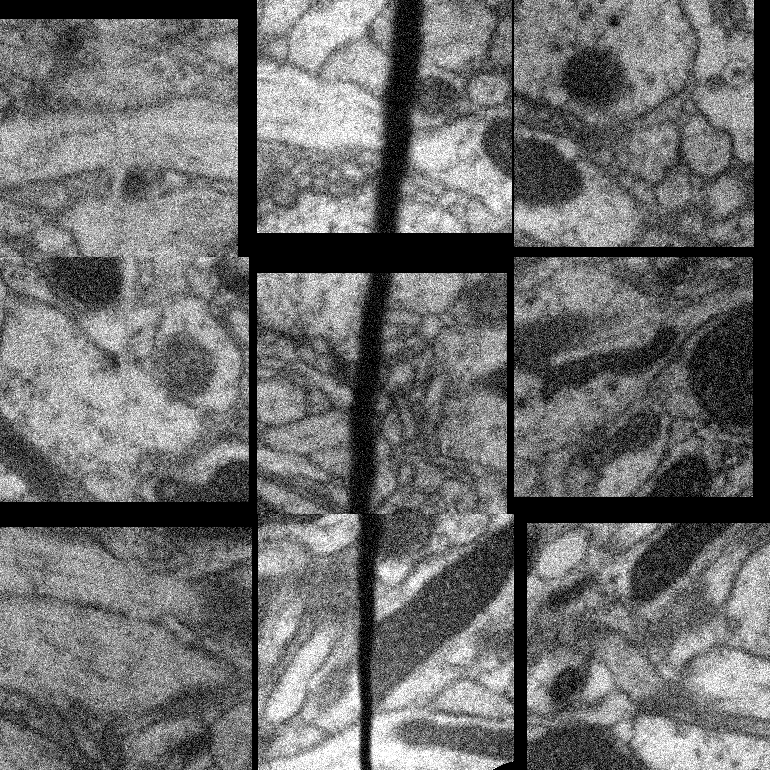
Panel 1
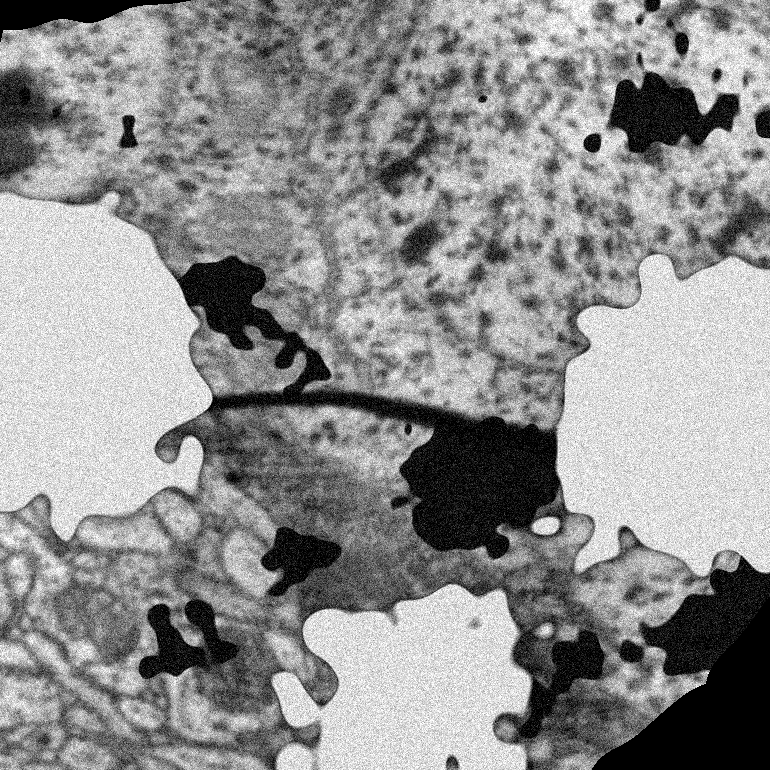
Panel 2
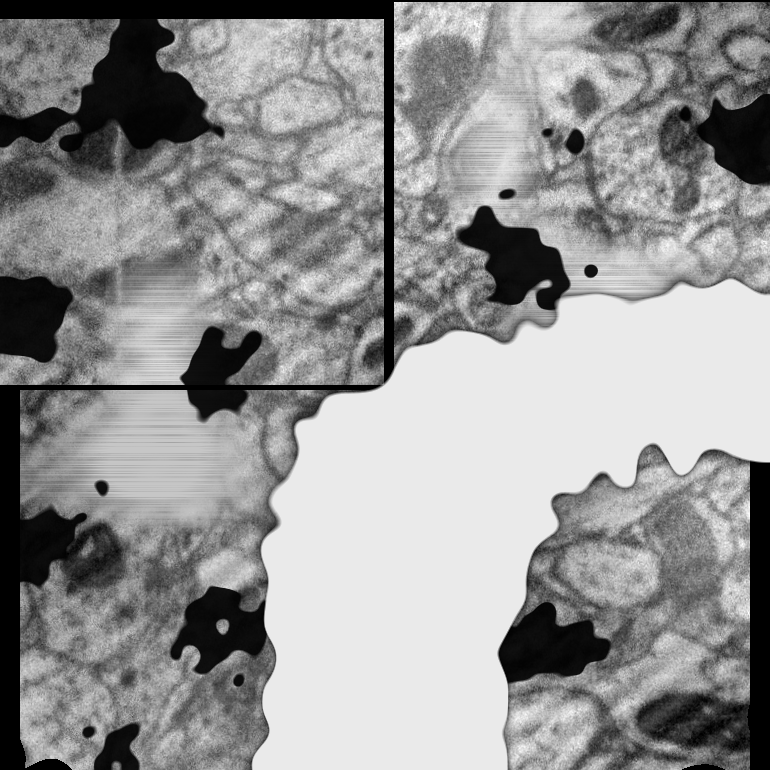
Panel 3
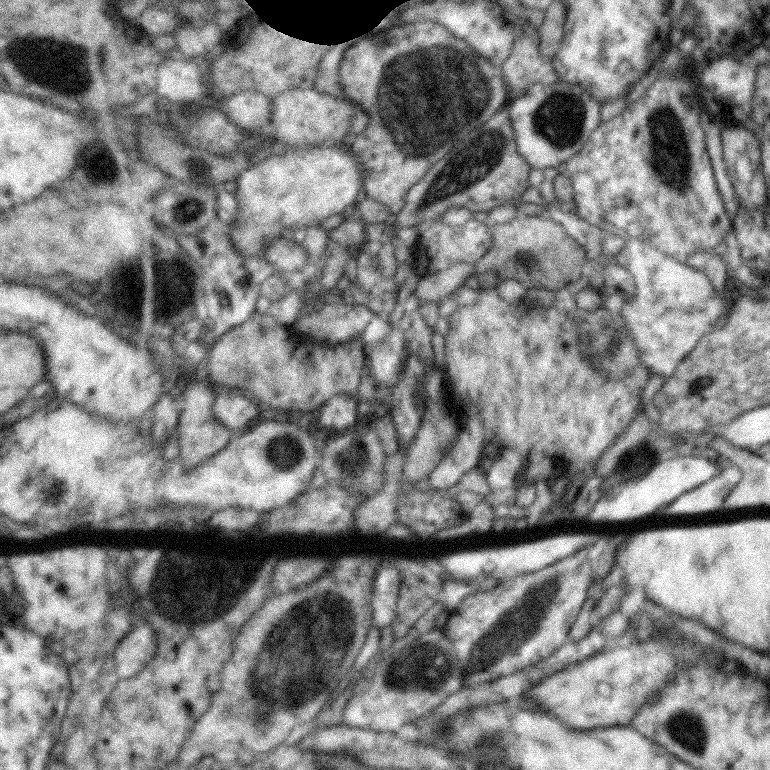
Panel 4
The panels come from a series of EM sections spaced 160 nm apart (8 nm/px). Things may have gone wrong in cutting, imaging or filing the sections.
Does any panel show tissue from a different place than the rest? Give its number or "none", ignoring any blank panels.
2

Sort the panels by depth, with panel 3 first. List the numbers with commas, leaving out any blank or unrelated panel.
3, 4, 1

